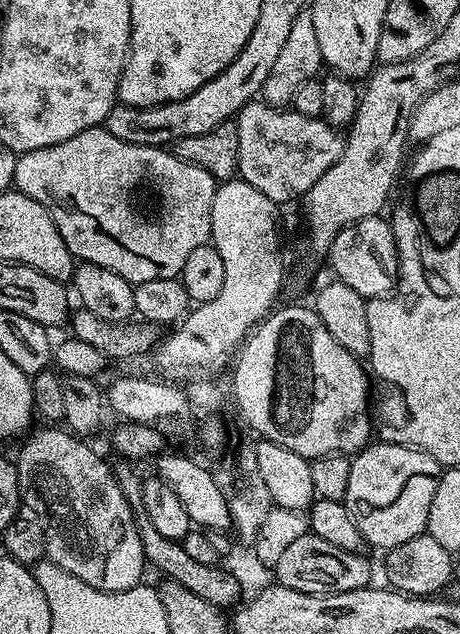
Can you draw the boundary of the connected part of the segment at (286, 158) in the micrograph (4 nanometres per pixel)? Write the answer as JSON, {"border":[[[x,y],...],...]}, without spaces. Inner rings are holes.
{"border":[[[263,101],[248,103],[236,116],[234,122],[238,129],[238,175],[259,192],[264,193],[274,204],[283,205],[291,199],[299,200],[308,194],[309,189],[338,161],[344,152],[345,136],[332,127],[323,117],[315,119],[302,113],[282,107],[272,107]]]}

